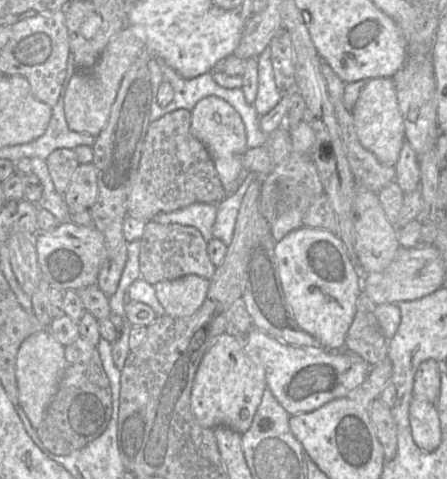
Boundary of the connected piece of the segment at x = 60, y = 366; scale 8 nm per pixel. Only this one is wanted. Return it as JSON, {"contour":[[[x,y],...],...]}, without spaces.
{"contour":[[[48,329],[29,336],[20,346],[16,359],[18,400],[35,429],[43,422],[46,411],[57,393],[65,371],[65,346]]]}

